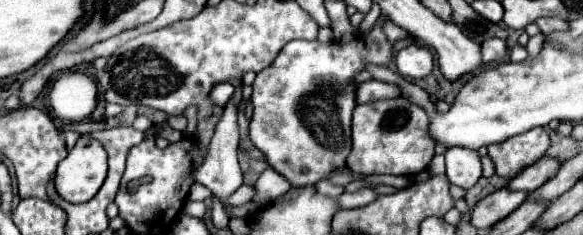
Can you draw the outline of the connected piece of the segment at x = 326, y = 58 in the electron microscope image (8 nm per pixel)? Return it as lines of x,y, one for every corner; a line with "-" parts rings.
381,16
375,28
369,34
359,34
349,44
321,44
319,40
305,42
295,40
289,42
275,62
257,74
253,82
253,118
249,124
251,142
265,154
267,162
283,174
291,186
307,186
327,178
333,170
345,166
345,160
351,152
351,114
355,108
355,82
353,76
363,68
365,62
371,64
387,64
391,58
391,42
387,42
383,34
383,22
387,18

